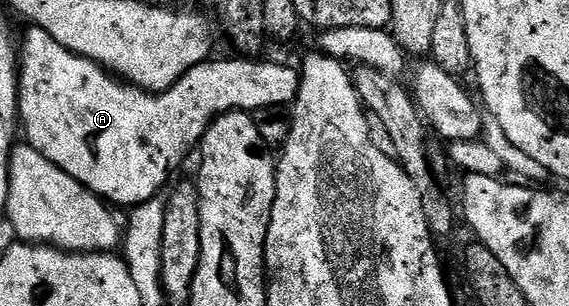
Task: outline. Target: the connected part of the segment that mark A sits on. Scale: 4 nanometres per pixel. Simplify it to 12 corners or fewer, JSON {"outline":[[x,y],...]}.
{"outline":[[32,25],[26,145],[115,208],[160,193],[221,115],[287,108],[300,71],[235,56],[168,90]]}

